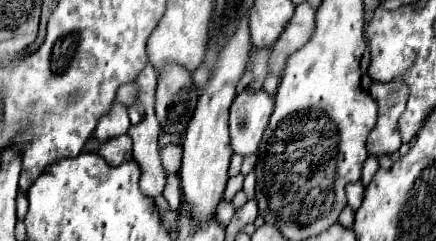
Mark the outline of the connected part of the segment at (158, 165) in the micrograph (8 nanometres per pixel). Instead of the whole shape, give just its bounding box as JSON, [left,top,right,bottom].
[128,115,166,197]

